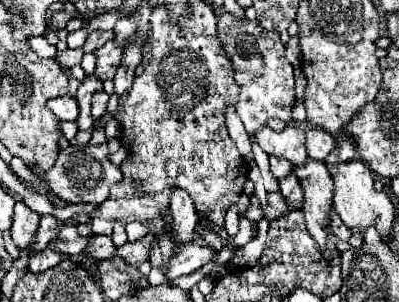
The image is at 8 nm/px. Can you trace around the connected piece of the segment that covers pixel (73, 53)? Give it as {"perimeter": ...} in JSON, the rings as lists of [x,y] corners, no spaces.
{"perimeter":[[[79,47],[79,49],[67,49],[67,51],[61,51],[61,53],[55,55],[55,59],[57,59],[57,63],[59,63],[61,67],[73,67],[73,65],[79,65],[81,59],[83,59],[83,49]]]}

